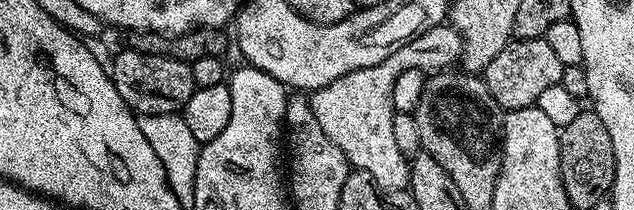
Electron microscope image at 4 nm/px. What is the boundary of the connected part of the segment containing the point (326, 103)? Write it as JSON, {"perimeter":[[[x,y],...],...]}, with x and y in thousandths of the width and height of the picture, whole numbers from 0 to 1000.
{"perimeter":[[[702,105],[672,143],[664,171],[644,190],[634,219],[628,219],[607,286],[596,295],[596,314],[577,314],[571,333],[558,333],[552,352],[539,352],[527,390],[497,424],[491,443],[489,490],[495,543],[502,562],[502,590],[514,633],[514,657],[546,733],[550,786],[557,805],[584,829],[598,876],[615,905],[644,895],[645,767],[628,714],[621,681],[621,562],[618,557],[618,452],[621,448],[621,390],[628,390],[628,352],[640,352],[640,333],[661,333],[675,352],[683,333],[707,333],[713,305],[732,262],[732,190],[722,167],[711,110]]]}

